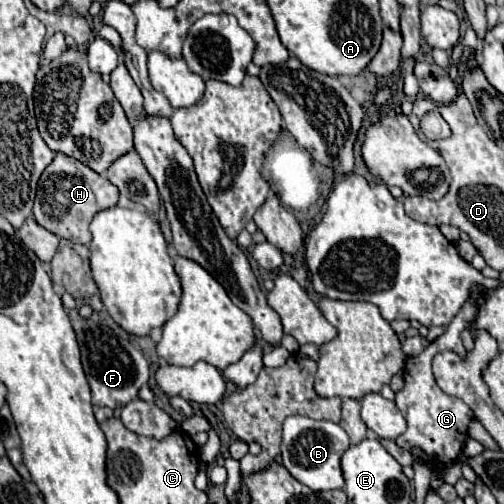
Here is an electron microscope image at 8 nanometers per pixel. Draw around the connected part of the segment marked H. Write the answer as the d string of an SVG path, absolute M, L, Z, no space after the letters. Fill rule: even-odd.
M57 153L53 163L43 171L39 179L33 215L41 227L55 233L59 239L69 239L81 245L89 245L91 219L95 217L95 213L115 207L117 201L119 201L119 189L109 179L103 179L99 173L87 169L87 165L75 161L73 157Z

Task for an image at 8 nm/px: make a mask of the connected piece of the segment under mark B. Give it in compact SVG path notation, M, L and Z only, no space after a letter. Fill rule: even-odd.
M291 415L283 423L281 459L285 469L303 485L315 491L329 491L343 487L343 475L339 467L341 455L349 447L347 433L331 421L317 421L305 415Z

